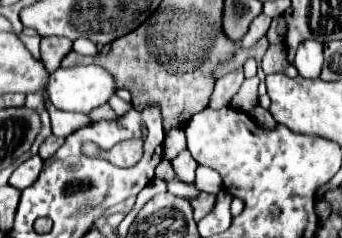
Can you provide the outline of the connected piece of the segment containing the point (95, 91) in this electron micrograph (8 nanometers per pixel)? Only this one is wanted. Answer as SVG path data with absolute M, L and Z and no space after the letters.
M98 66L58 68L48 78L48 100L66 112L88 114L116 92L112 76Z

